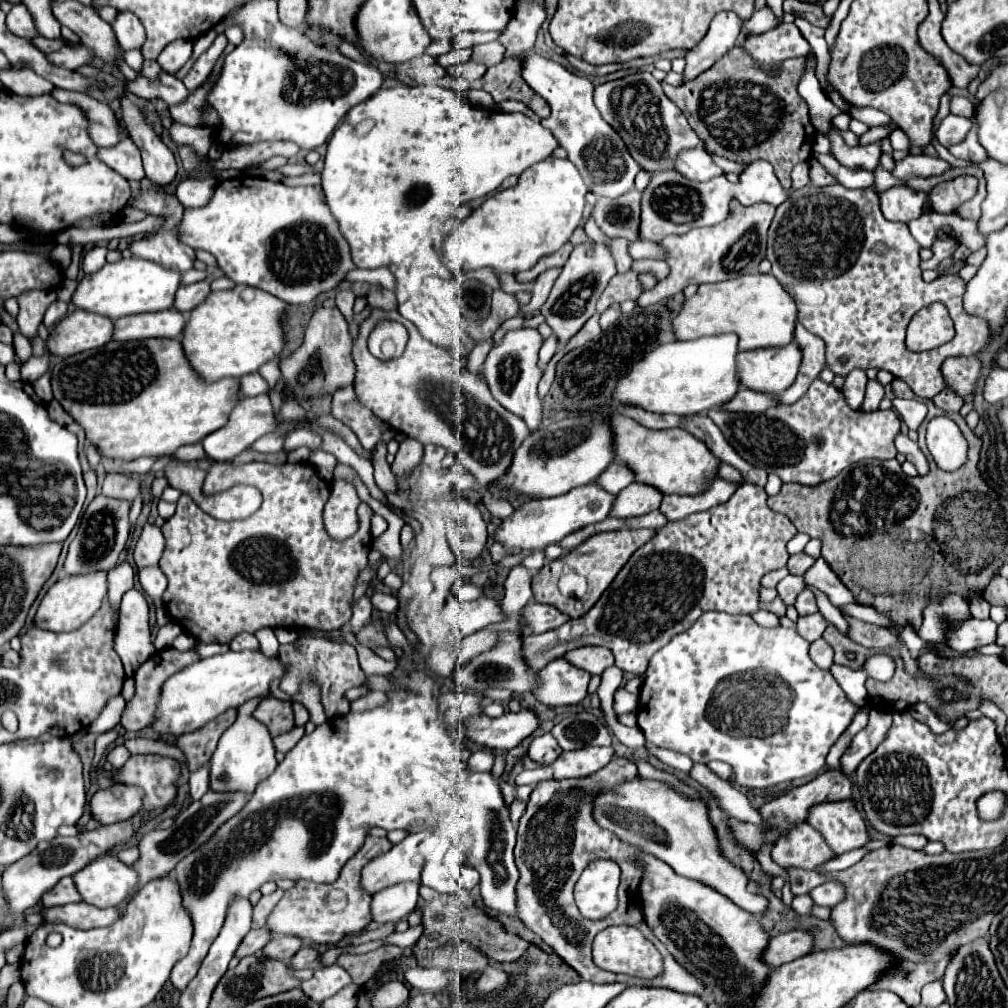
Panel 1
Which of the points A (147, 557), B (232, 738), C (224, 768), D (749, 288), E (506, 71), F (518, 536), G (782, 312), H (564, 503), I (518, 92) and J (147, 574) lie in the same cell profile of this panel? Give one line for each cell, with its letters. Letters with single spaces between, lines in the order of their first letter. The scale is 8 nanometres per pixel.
A
B C
D G
E I
F H
J

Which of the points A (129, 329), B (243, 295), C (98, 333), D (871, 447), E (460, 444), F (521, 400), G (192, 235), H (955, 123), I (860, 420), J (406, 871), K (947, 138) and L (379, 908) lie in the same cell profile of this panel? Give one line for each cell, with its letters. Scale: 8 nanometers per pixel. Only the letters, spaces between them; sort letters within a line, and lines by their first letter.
A
B
C
D I
E
F
G
H K
J
L

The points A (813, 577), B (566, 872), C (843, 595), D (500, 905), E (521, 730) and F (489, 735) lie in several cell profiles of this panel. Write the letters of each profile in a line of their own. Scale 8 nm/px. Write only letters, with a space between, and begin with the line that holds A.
A C
B
D
E F

